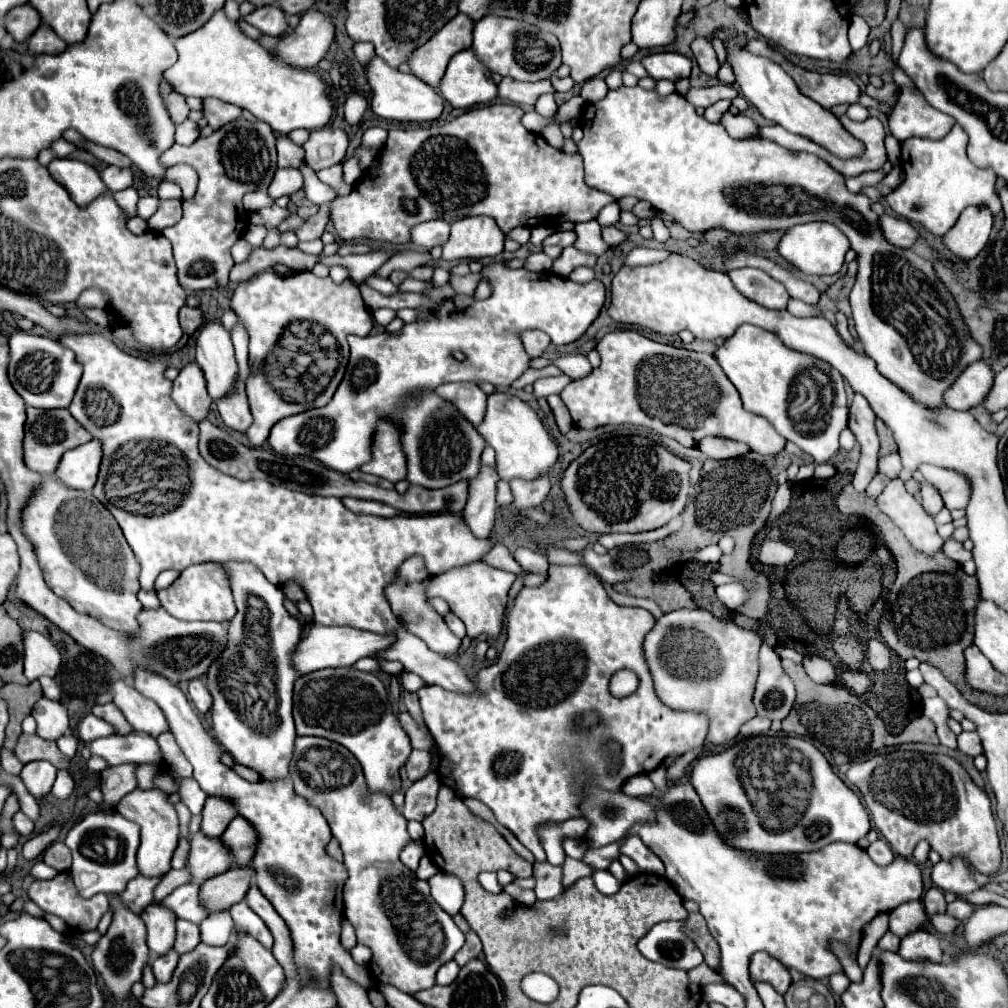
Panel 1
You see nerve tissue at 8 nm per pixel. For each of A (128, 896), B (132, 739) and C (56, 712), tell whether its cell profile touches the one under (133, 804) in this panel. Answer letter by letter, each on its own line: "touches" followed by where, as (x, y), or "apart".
A: touches (150, 876)
B: apart
C: apart

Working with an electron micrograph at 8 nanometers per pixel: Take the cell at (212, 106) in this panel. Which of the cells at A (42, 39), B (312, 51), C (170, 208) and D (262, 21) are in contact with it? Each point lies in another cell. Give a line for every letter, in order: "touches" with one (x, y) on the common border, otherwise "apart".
A: apart
B: apart
C: apart
D: apart

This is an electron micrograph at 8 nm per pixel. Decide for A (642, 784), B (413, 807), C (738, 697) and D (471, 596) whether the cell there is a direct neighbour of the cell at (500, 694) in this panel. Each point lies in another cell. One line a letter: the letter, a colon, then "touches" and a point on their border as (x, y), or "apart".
A: touches (635, 775)
B: touches (438, 777)
C: touches (659, 696)
D: touches (504, 612)

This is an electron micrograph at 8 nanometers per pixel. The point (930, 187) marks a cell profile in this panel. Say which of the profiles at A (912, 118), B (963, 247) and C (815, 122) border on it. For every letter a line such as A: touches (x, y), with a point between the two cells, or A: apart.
A: touches (928, 137)
B: touches (967, 207)
C: apart

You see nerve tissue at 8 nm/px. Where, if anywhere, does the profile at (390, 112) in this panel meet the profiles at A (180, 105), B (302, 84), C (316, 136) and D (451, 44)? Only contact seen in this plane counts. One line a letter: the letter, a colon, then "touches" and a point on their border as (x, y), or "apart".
A: apart
B: apart
C: apart
D: touches (423, 81)

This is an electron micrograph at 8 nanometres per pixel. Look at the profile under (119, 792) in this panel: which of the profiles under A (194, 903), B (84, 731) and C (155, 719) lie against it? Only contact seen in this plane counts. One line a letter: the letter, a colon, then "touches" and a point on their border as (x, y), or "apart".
A: apart
B: apart
C: apart

